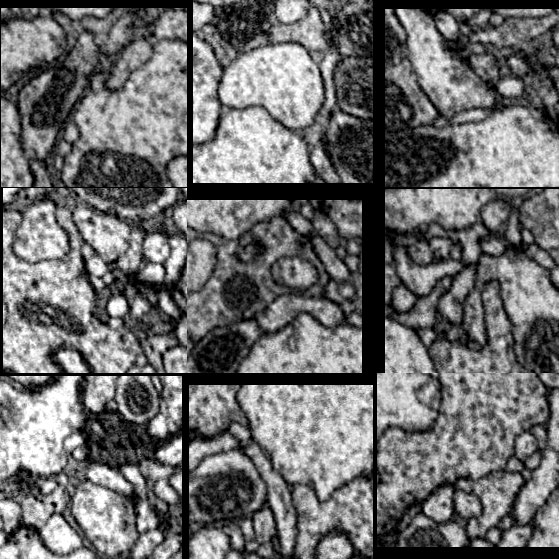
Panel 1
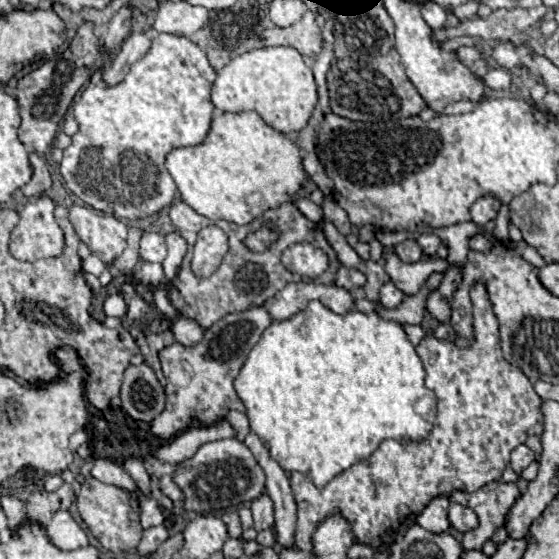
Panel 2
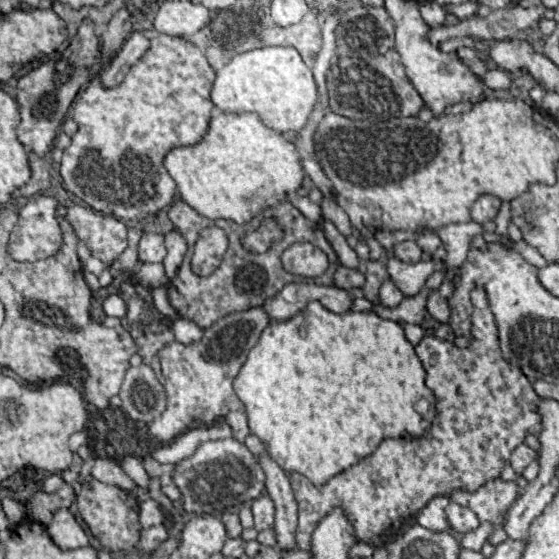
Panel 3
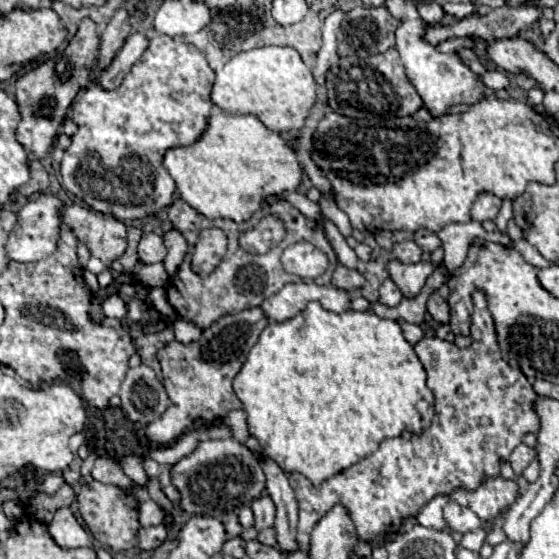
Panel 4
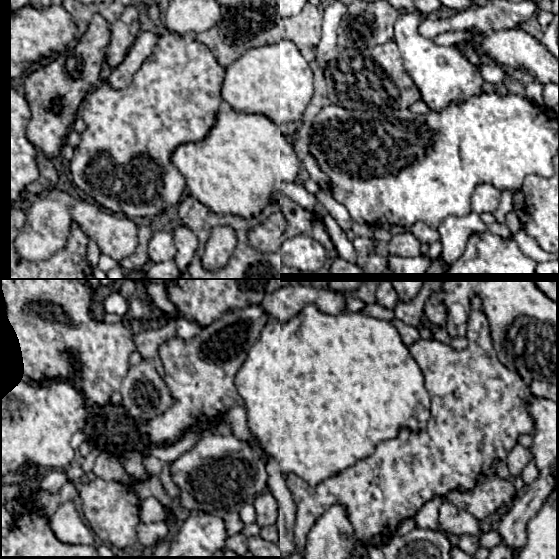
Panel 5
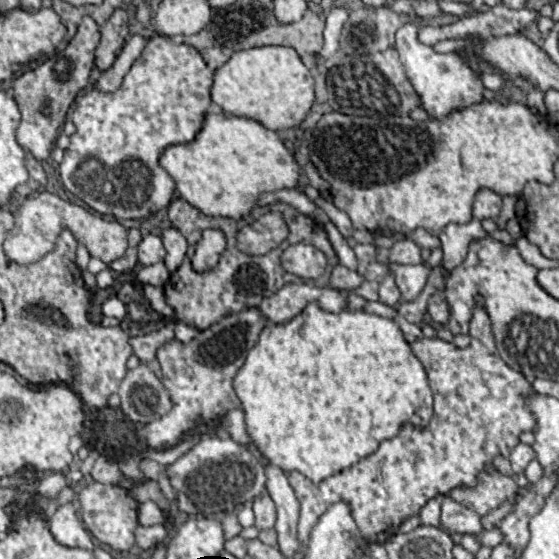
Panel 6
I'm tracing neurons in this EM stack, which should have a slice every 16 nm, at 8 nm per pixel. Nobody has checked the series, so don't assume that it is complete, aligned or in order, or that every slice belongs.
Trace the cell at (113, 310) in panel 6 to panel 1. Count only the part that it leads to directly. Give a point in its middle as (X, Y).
(119, 308)

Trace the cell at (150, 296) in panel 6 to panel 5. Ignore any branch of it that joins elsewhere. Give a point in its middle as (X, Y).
(160, 296)

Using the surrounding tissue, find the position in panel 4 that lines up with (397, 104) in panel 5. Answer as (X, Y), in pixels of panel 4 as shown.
(398, 111)

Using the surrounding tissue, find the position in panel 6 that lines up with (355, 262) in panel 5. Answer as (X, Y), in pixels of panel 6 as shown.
(356, 269)

